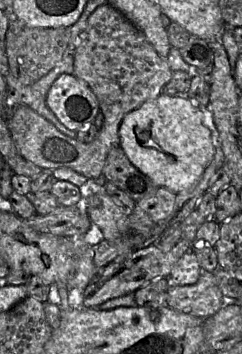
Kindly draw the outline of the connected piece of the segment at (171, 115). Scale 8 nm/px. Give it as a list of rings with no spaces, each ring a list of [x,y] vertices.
[[[161,93],[126,114],[119,127],[119,146],[132,165],[149,177],[158,188],[166,188],[175,194],[191,189],[200,180],[215,155],[215,145],[211,131],[205,124],[205,116],[188,98],[187,93],[182,97]]]

